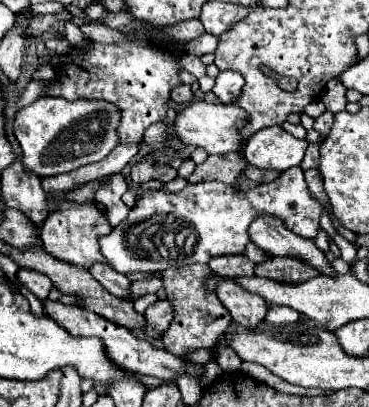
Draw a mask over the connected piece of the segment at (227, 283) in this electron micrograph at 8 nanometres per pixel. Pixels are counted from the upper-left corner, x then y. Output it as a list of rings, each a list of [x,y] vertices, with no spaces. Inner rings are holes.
[[[223,280],[217,298],[229,310],[233,320],[245,328],[257,328],[265,320],[267,302],[261,296],[255,296],[245,288],[231,284],[231,280]]]

